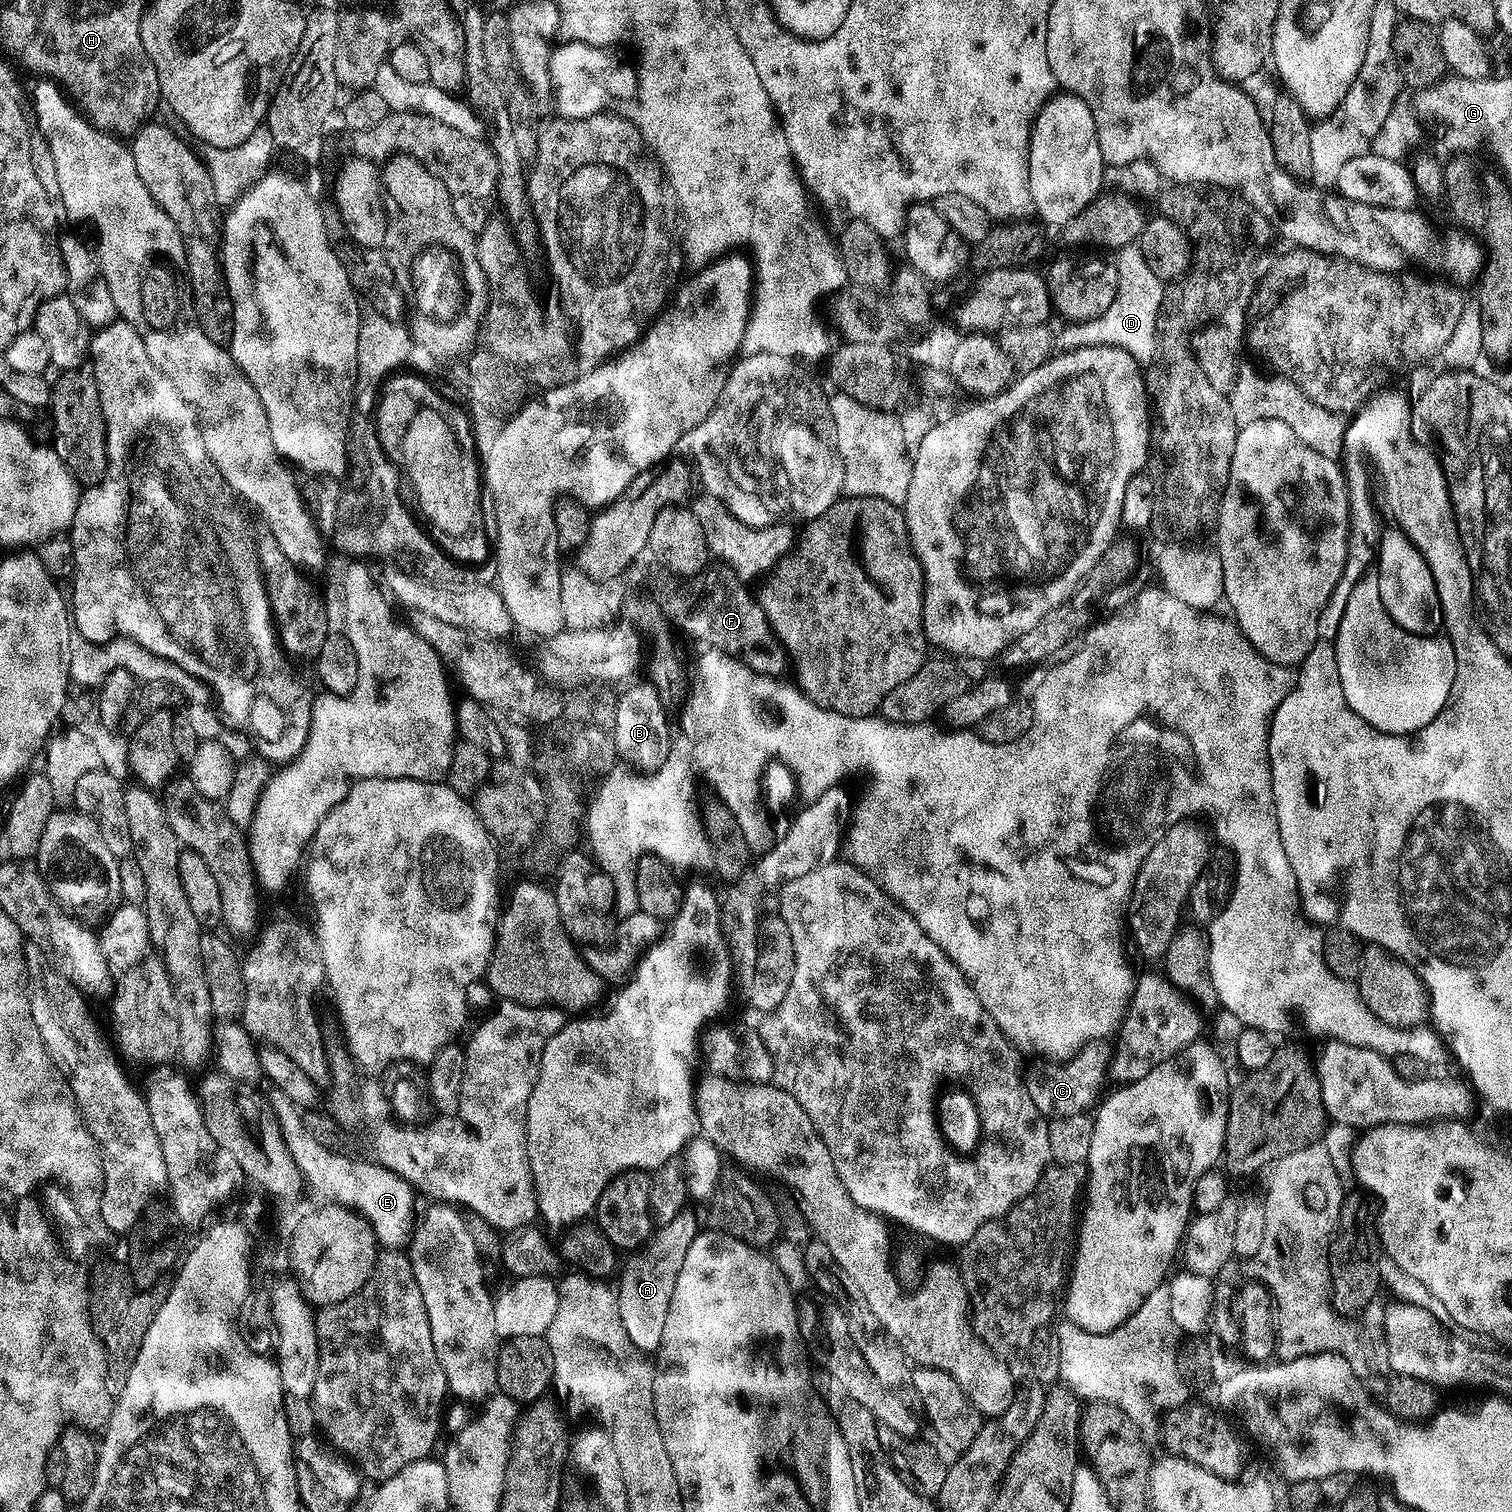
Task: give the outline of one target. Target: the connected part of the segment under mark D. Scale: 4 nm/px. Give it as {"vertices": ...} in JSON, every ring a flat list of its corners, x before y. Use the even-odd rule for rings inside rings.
{"vertices":[[1139,243,1128,244,1117,249,1114,263,1118,270,1118,293,1106,312,1096,319,1086,323,1065,325,1062,336,1076,336,1076,340,1062,340,1063,347,1096,348,1098,345,1108,345,1124,349,1136,362,1146,366,1155,361,1156,354,1156,324,1160,312,1161,300,1164,297,1165,283,1146,265]]}

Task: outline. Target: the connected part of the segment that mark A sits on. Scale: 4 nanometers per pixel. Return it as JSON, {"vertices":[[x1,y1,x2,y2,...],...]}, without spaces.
{"vertices":[[683,1208,670,1222,661,1225,649,1237,645,1248,633,1253,633,1257,621,1267,620,1280,616,1282,619,1317,626,1327,627,1336,645,1354,655,1353,659,1349,666,1312,674,1294,674,1282,677,1281,682,1262,699,1231,697,1216,690,1208]]}

